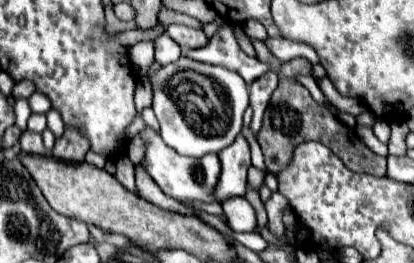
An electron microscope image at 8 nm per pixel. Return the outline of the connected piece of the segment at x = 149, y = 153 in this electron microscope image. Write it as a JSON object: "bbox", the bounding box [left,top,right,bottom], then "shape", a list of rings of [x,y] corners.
{"bbox":[141,128,221,202],"shape":[[[145,128],[141,132],[141,138],[145,142],[145,156],[143,156],[143,170],[157,182],[157,186],[171,198],[175,200],[201,200],[201,202],[213,202],[211,192],[217,184],[219,172],[221,172],[221,164],[217,154],[207,154],[203,158],[191,158],[191,156],[181,156],[177,154],[173,148],[167,148],[167,144],[163,144],[161,136],[151,130]]]}

